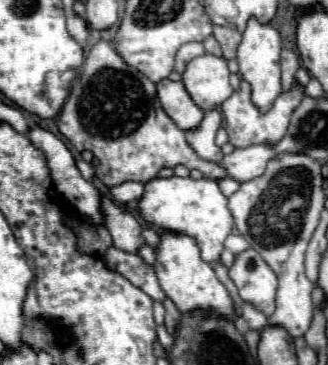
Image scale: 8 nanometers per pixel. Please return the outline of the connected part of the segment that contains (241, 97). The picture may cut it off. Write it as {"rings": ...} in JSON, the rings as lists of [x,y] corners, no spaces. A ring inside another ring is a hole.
{"rings":[[[241,80],[239,84],[239,90],[233,92],[223,104],[221,104],[221,112],[225,116],[225,124],[227,124],[227,132],[229,132],[229,142],[235,146],[235,148],[245,148],[245,146],[253,146],[253,144],[269,144],[269,146],[275,146],[287,132],[289,128],[289,120],[291,120],[291,114],[293,110],[299,106],[299,102],[303,100],[303,90],[293,86],[291,92],[285,92],[281,94],[271,110],[267,112],[261,112],[253,102],[251,102],[251,86],[249,82]]]}

